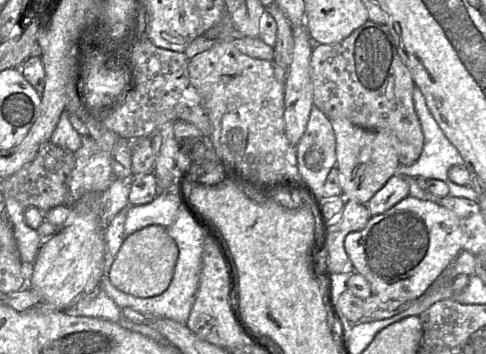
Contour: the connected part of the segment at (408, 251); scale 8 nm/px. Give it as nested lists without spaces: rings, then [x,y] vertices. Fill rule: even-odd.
[[[408,195],[386,212],[371,216],[363,229],[347,234],[344,247],[354,271],[366,278],[373,295],[382,299],[414,301],[429,289],[462,250],[462,228],[459,218],[445,206]]]

